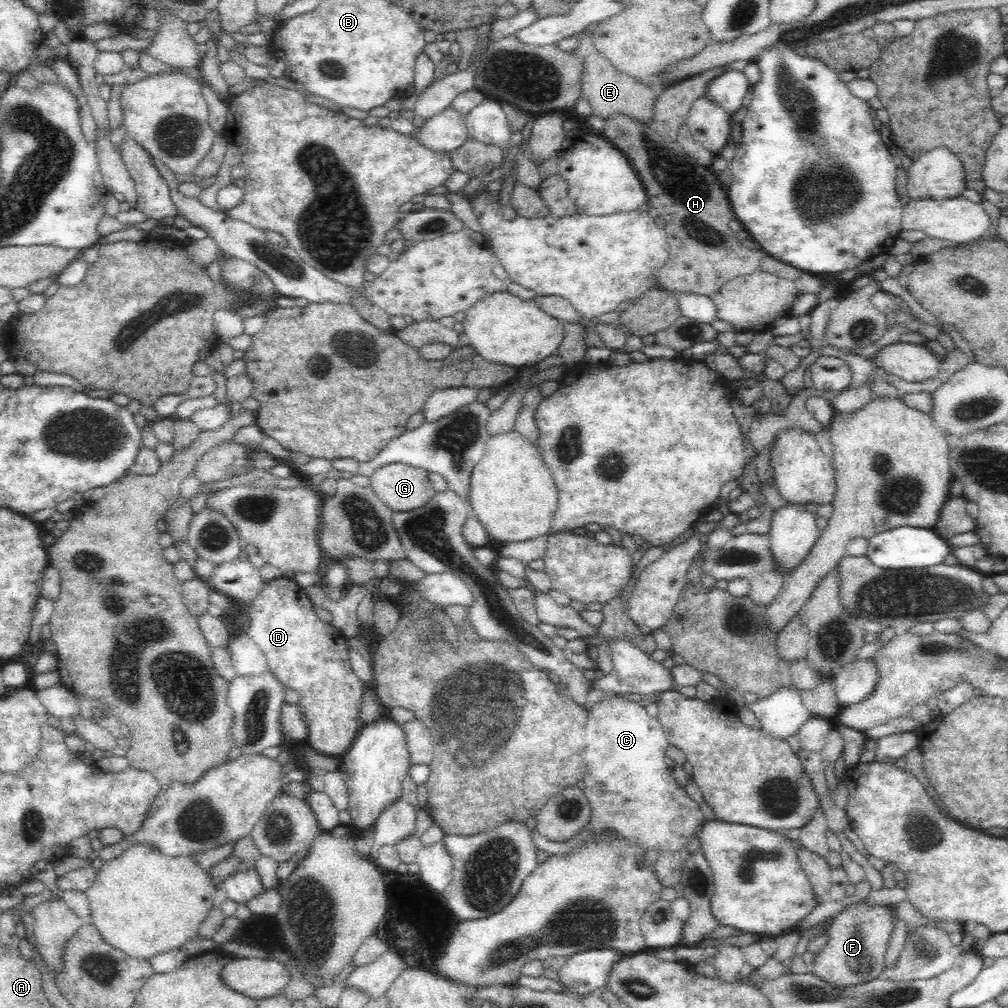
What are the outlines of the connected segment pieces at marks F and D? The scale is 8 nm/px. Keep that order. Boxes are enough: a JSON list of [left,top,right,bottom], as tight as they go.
[[809,900,896,989],[244,576,366,756]]

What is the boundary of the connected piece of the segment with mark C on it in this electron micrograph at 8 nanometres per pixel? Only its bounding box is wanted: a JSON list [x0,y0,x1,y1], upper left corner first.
[531,693,706,855]

